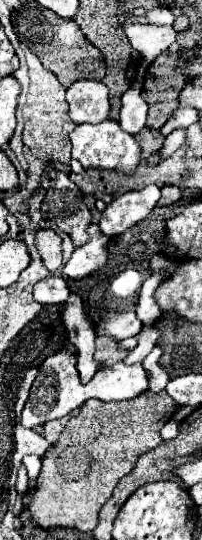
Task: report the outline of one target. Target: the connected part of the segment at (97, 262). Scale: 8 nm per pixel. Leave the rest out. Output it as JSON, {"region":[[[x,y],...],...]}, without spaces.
{"region":[[[90,225],[88,235],[90,235],[90,241],[82,249],[74,249],[70,261],[62,267],[64,277],[68,277],[68,279],[84,279],[92,271],[100,269],[106,263],[108,237],[100,233],[98,225]]]}

